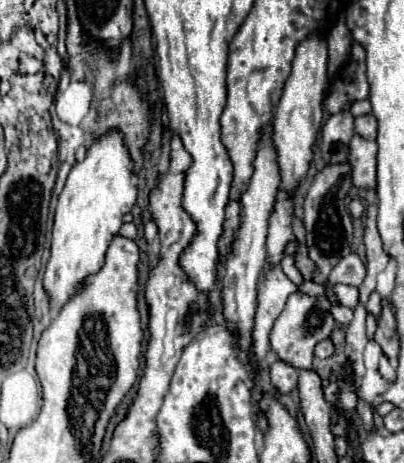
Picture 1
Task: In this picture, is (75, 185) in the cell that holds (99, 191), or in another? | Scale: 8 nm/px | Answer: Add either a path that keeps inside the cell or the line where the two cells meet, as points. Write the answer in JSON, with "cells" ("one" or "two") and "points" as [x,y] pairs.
{"cells":"one","points":[[86,191]]}

